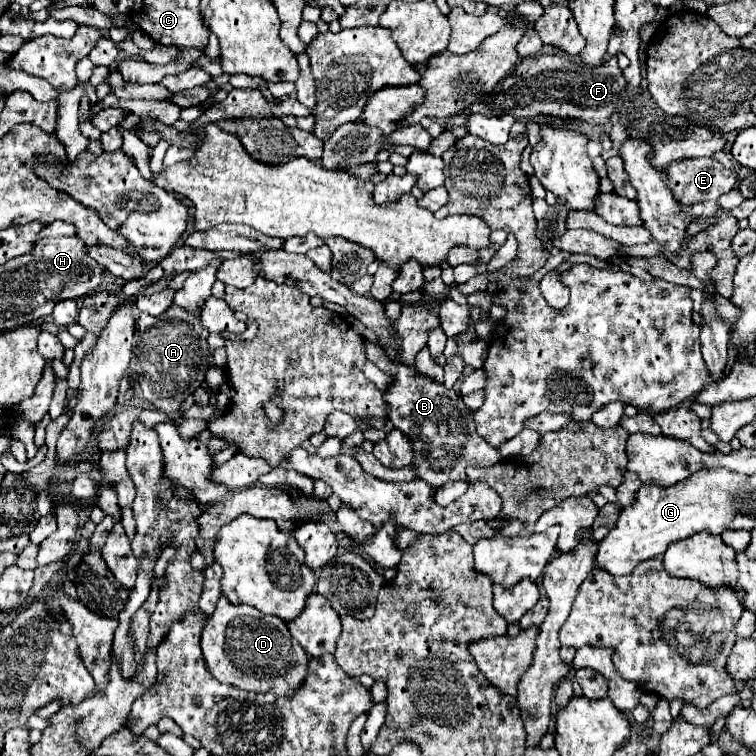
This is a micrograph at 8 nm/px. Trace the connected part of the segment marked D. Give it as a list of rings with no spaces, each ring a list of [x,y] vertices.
[[[226,595],[218,599],[216,611],[206,619],[202,629],[202,653],[206,659],[208,671],[220,681],[230,683],[234,687],[254,691],[254,693],[274,693],[274,695],[290,695],[294,689],[300,687],[302,679],[306,677],[308,669],[308,655],[300,647],[294,637],[290,637],[288,625],[280,617],[270,617],[258,613],[258,609],[248,605],[232,605]]]

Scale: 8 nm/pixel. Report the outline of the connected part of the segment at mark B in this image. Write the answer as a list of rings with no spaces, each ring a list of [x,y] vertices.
[[[366,341],[366,353],[368,359],[374,361],[380,369],[396,377],[394,385],[384,393],[384,399],[392,409],[390,421],[394,427],[410,437],[414,453],[412,467],[418,479],[426,481],[430,487],[440,487],[448,481],[464,481],[468,465],[482,467],[502,461],[502,455],[490,447],[484,437],[478,437],[474,429],[474,411],[462,403],[462,397],[454,389],[448,389],[446,385],[418,373],[416,369],[410,369],[408,365],[390,363],[382,355],[378,343]]]

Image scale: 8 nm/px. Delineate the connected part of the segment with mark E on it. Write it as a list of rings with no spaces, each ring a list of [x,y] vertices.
[[[690,157],[690,161],[674,161],[664,169],[666,185],[682,205],[698,201],[716,201],[720,195],[732,191],[738,175],[722,167],[712,157]]]

